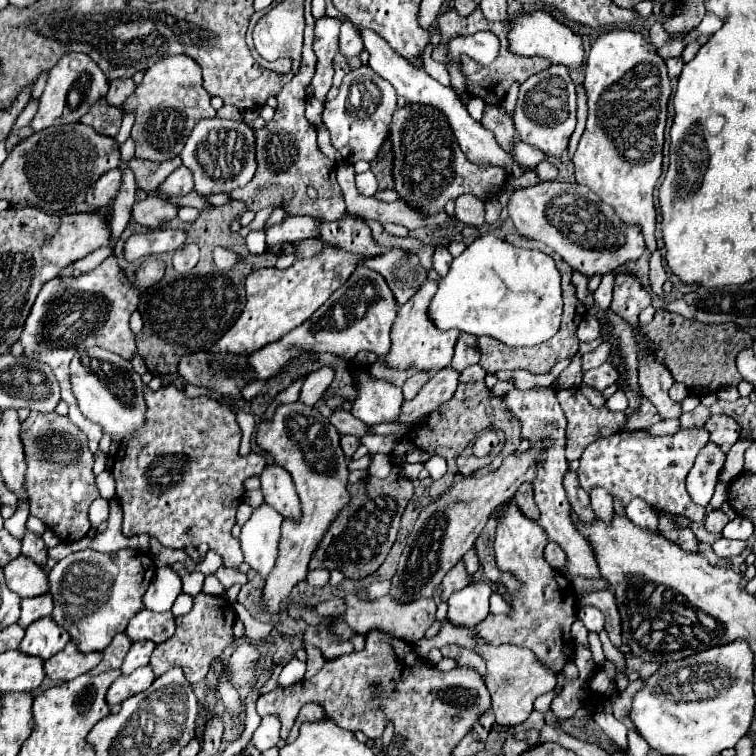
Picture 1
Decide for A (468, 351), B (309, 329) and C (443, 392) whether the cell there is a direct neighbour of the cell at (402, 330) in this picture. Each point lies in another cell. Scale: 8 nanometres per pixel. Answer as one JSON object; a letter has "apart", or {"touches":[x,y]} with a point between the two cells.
{"A":{"touches":[453,348]},"B":{"touches":[389,333]},"C":{"touches":[439,370]}}

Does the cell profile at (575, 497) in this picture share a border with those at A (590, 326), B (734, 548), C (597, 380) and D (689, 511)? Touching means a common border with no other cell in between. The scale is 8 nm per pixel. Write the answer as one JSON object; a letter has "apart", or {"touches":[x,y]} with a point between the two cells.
{"A":"apart","B":"apart","C":"apart","D":{"touches":[580,483]}}

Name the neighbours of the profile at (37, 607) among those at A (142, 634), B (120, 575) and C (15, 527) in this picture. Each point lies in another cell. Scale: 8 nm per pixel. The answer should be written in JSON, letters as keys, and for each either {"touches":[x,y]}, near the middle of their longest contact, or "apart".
{"A":"apart","B":{"touches":[52,604]},"C":"apart"}

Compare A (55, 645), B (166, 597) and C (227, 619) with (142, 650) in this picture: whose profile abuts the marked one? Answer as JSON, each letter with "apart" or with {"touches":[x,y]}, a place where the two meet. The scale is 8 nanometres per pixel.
{"A":"apart","B":"apart","C":{"touches":[151,654]}}

